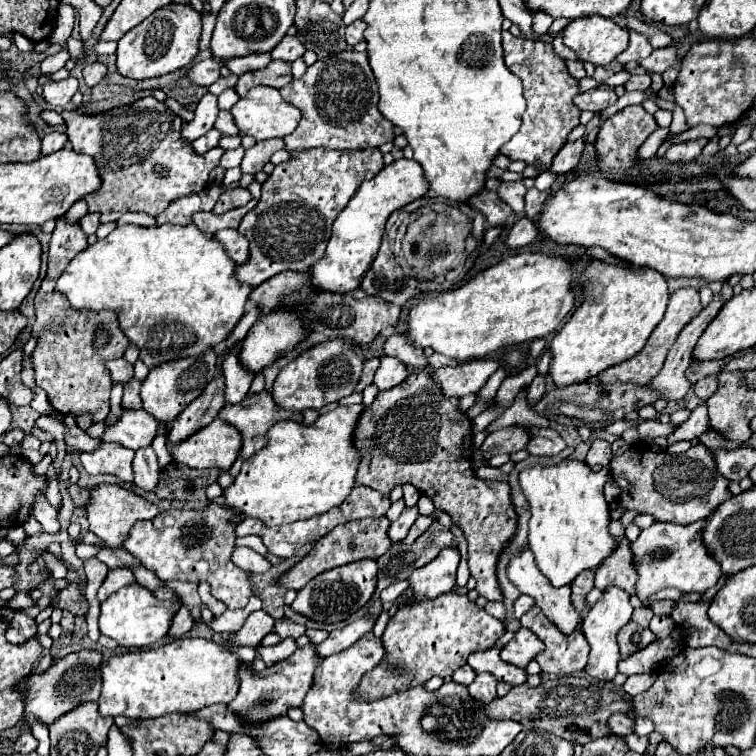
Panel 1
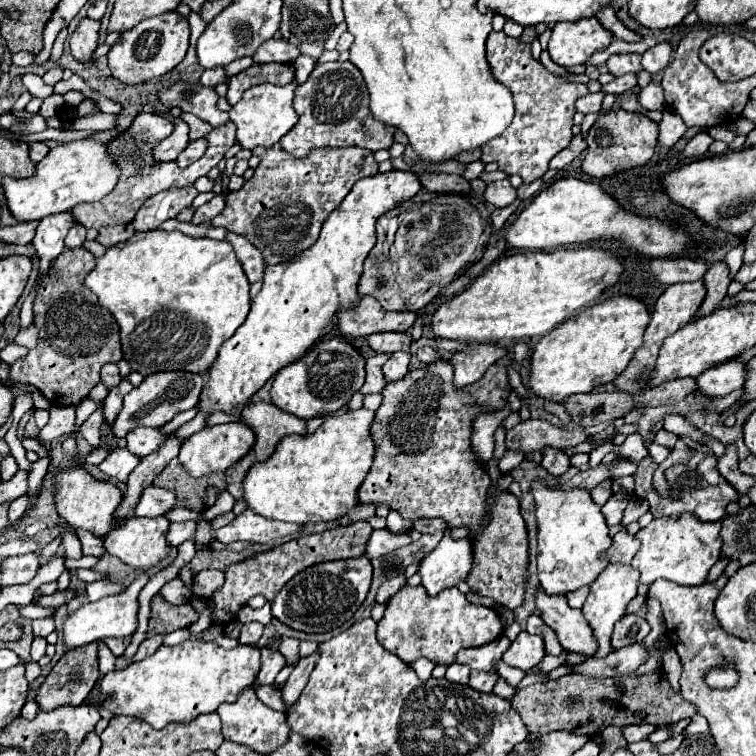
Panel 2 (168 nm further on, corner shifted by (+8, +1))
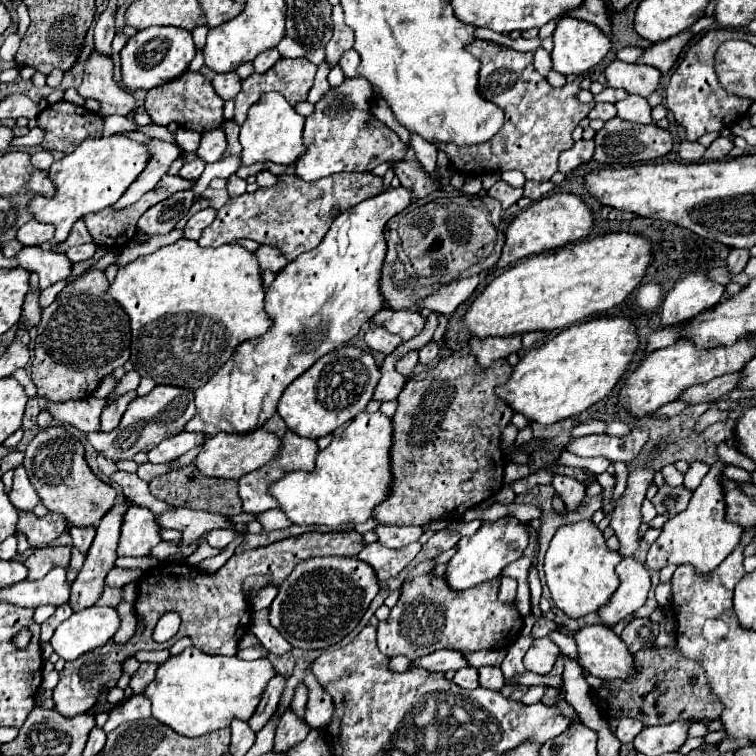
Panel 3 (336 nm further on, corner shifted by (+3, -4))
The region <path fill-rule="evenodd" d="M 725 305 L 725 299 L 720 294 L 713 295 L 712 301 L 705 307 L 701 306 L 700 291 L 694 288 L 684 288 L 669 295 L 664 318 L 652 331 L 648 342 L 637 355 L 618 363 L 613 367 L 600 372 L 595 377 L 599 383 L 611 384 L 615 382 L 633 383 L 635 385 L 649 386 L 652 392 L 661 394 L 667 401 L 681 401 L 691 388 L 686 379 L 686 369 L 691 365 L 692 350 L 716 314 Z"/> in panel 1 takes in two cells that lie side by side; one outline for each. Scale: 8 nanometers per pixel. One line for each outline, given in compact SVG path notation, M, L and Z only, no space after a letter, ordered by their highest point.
M684 288L674 291L672 295L669 295L669 303L667 305L664 318L660 321L659 325L652 331L648 342L641 349L637 355L634 355L631 359L627 359L623 363L618 363L613 367L606 369L604 372L600 372L597 377L595 377L599 383L611 384L615 382L633 383L635 385L649 386L655 375L664 366L668 352L671 351L672 345L678 340L680 333L690 323L694 320L698 314L703 311L701 306L701 294L700 291L694 288Z
M720 294L713 295L712 301L703 308L700 314L690 321L680 333L678 340L668 352L664 366L658 375L654 376L649 388L652 392L661 394L667 401L681 401L691 388L686 379L686 369L691 365L692 350L716 314L725 305L725 299Z

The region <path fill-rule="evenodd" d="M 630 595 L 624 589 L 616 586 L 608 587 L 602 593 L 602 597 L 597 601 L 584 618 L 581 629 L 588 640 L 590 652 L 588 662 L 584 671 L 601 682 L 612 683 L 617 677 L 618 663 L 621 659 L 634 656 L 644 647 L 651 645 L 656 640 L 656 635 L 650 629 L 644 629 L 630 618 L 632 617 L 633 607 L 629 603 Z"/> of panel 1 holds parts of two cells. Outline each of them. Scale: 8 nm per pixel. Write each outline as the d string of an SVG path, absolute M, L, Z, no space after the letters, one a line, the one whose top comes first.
M616 586L608 587L602 593L602 597L597 601L584 618L581 629L588 640L590 652L588 654L588 662L584 671L598 679L601 682L612 683L614 677L617 677L618 663L621 658L619 655L619 645L617 643L618 630L626 625L632 617L633 607L629 603L630 595L624 589Z
M630 620L618 630L617 643L619 645L619 655L621 659L634 656L634 653L640 652L644 647L651 645L656 640L656 635L650 629L644 629Z

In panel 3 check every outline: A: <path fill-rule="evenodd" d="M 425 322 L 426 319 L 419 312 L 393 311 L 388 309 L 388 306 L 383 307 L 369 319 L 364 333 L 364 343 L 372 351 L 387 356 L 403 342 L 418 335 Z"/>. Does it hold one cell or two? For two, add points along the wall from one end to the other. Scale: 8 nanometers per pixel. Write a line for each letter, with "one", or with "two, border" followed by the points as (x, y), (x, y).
A: two, border (367, 327), (372, 325), (384, 327), (391, 333), (399, 335), (403, 341)

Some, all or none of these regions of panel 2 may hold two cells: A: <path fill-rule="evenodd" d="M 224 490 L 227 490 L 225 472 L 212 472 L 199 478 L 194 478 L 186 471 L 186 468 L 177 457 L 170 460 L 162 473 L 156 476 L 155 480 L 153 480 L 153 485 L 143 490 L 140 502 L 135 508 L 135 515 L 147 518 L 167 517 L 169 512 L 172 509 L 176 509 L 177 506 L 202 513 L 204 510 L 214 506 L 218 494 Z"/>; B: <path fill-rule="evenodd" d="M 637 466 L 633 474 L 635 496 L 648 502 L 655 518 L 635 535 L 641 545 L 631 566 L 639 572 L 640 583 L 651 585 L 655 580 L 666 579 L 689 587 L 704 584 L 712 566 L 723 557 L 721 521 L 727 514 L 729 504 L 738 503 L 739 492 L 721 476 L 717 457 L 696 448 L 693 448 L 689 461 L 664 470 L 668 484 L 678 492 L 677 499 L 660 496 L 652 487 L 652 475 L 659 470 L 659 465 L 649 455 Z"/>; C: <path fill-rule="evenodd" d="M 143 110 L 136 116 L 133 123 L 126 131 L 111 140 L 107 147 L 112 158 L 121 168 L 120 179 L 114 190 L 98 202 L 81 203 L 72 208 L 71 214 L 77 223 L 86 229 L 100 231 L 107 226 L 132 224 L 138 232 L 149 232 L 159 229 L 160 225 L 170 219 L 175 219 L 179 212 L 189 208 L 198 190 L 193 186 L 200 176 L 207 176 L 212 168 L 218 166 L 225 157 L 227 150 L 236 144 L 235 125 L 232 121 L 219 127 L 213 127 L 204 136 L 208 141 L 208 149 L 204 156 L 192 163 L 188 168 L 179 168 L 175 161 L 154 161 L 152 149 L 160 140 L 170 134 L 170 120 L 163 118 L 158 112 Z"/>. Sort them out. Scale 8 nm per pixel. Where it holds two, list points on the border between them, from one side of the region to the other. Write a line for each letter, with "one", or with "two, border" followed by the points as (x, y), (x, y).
A: two, border (152, 485), (169, 489), (175, 495), (177, 505)
B: two, border (655, 518), (675, 516), (682, 511), (688, 511), (700, 520), (720, 521)
C: two, border (192, 185), (172, 186), (155, 193), (136, 211), (131, 222)

